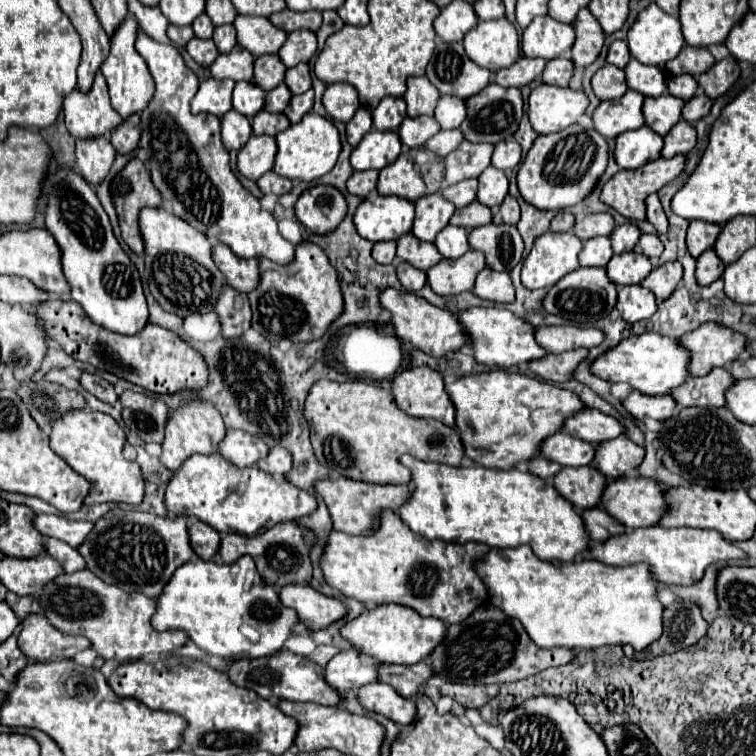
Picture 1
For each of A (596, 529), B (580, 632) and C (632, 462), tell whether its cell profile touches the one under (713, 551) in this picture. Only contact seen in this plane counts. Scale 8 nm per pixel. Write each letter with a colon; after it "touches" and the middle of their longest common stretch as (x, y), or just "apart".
A: touches (608, 538)
B: touches (628, 565)
C: apart

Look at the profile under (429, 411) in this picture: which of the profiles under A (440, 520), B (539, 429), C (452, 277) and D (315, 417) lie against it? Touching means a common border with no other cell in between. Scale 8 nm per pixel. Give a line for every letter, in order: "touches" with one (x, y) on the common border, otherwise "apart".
A: apart
B: touches (452, 403)
C: apart
D: touches (412, 415)

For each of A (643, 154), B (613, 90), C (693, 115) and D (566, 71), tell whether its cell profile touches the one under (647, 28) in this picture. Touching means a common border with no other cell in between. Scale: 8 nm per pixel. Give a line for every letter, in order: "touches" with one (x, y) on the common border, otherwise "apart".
A: apart
B: apart
C: apart
D: apart

